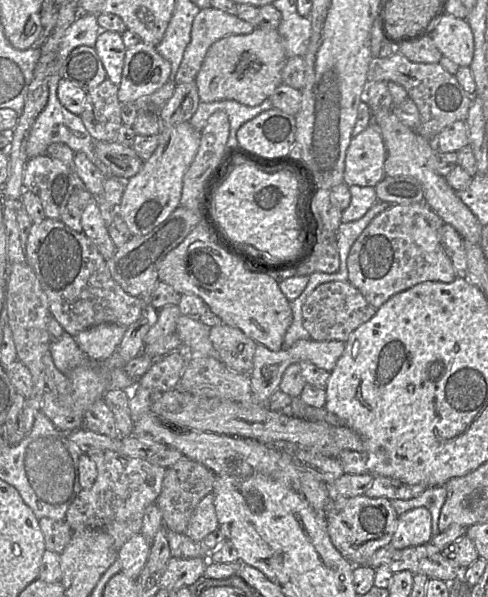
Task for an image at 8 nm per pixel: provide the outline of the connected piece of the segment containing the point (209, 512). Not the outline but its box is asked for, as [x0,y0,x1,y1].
[185,494,219,542]

